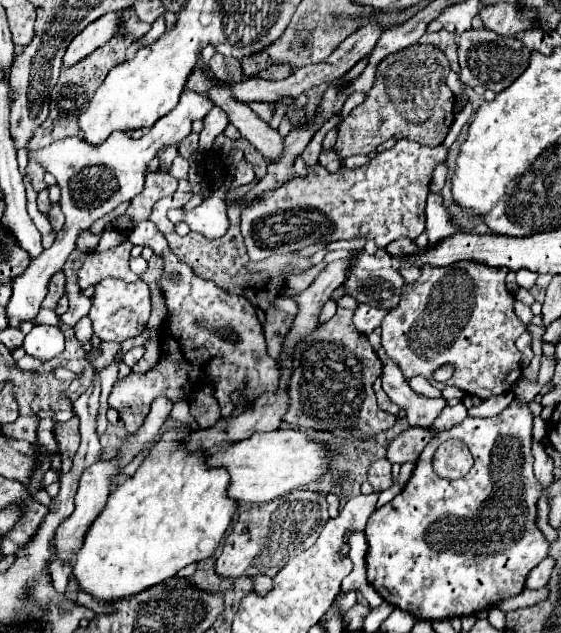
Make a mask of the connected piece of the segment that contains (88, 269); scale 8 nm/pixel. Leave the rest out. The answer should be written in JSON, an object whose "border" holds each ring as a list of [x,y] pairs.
{"border":[[[126,241],[118,247],[112,247],[104,253],[88,253],[82,269],[78,271],[78,281],[80,281],[80,287],[86,289],[106,277],[116,277],[116,279],[122,279],[126,283],[132,283],[132,281],[138,281],[138,275],[132,273],[130,269],[130,251],[132,251],[132,243]]]}

